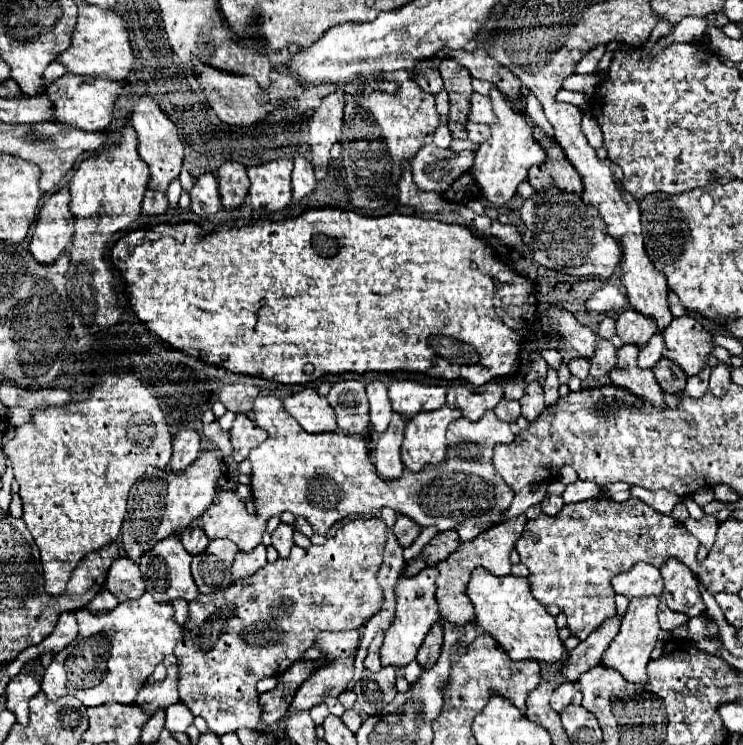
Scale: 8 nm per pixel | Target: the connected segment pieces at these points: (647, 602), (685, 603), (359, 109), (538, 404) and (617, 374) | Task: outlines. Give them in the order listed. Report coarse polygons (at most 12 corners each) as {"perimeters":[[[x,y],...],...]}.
{"perimeters":[[[633,598],[601,658],[627,682],[649,682],[659,598]],[[671,558],[661,566],[663,600],[689,618],[707,610],[699,580]],[[407,70],[397,94],[345,106],[343,172],[353,208],[397,194],[401,164],[433,142],[435,96]],[[537,382],[525,386],[519,400],[525,420],[535,422],[545,410],[543,386]],[[617,350],[611,382],[657,410],[665,410],[651,370],[637,366],[639,350]]]}

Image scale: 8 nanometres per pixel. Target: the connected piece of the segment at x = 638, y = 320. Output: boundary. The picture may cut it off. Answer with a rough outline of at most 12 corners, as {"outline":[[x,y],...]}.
{"outline":[[629,308],[617,318],[623,344],[647,346],[653,320]]}

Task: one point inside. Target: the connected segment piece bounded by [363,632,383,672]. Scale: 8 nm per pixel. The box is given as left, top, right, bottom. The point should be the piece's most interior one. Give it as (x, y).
(372, 663)

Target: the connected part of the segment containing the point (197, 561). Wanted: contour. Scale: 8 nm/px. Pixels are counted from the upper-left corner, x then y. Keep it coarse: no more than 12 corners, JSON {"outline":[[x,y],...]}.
{"outline":[[209,542],[193,556],[191,570],[201,594],[229,586],[237,546]]}

